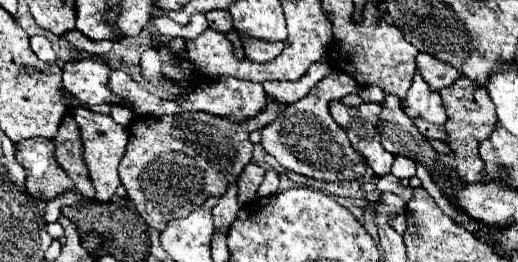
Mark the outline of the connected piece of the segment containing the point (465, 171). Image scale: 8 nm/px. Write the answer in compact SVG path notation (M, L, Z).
M468 77L458 79L452 87L440 91L442 97L442 105L448 113L448 121L444 123L446 131L448 131L448 145L450 149L456 153L456 157L442 157L444 163L452 165L460 175L464 175L470 183L474 181L486 181L482 175L482 159L478 155L478 145L480 141L488 139L488 135L494 131L494 125L498 121L496 111L494 111L494 103L488 97L486 87L476 87L476 83Z

